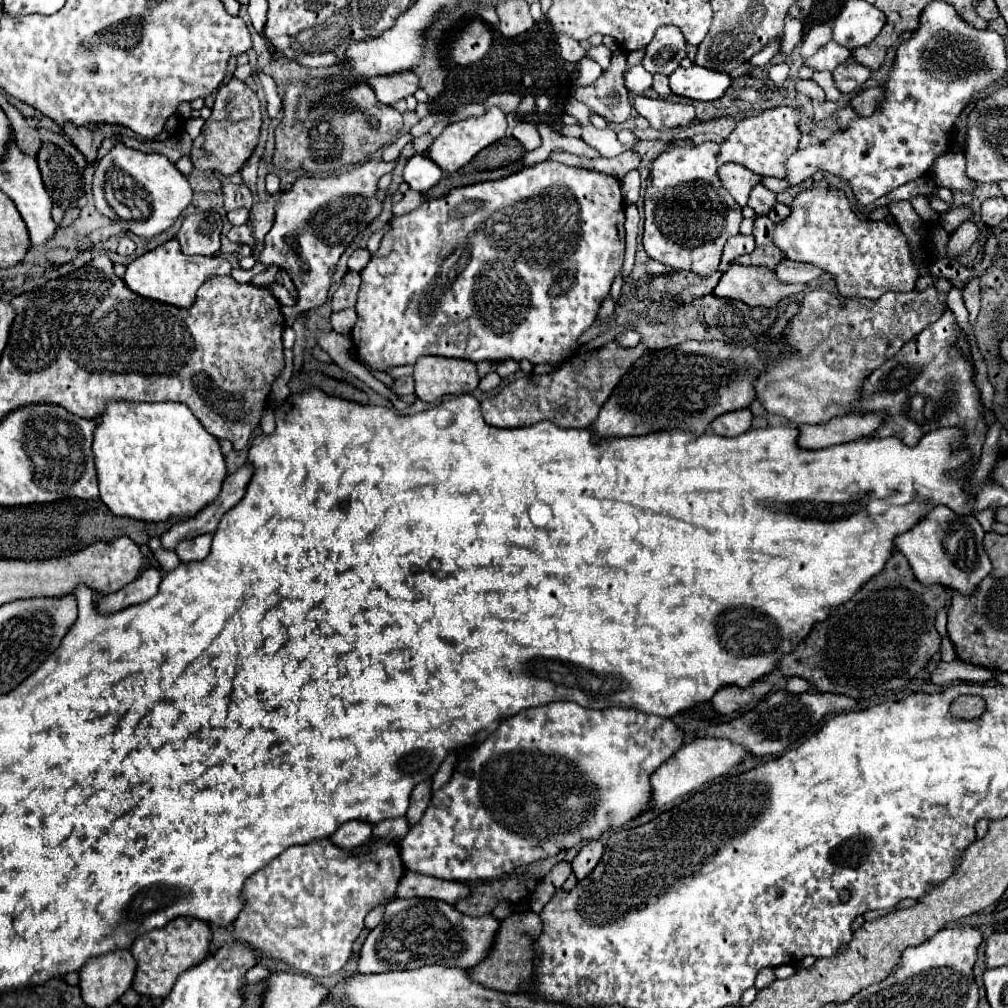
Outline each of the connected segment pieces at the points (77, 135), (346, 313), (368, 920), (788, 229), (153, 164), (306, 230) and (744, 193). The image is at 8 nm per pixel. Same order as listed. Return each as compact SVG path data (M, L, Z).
M73 123L63 125L65 135L71 139L71 143L85 155L87 163L97 163L97 151L103 143L103 139L111 137L115 133L113 125L101 125L101 131L97 125L93 127L73 127Z
M343 309L343 311L331 315L331 327L337 333L349 333L353 323L355 323L355 319L357 319L355 309Z
M379 903L379 907L373 907L373 911L367 913L367 917L365 917L365 927L367 927L367 929L373 929L373 927L383 919L385 905L387 905L387 903Z
M805 189L801 191L795 201L791 215L775 225L775 245L783 251L787 259L813 263L835 277L837 291L845 297L859 295L877 299L887 291L913 291L913 285L919 277L919 271L911 259L911 251L907 245L905 235L901 233L899 225L891 221L863 221L851 211L851 201L845 193L837 189Z
M123 145L113 147L97 165L93 179L95 207L111 221L131 221L133 235L151 239L167 231L189 207L193 189L183 173L163 155L141 153Z
M369 159L353 171L333 177L299 177L291 191L283 191L275 205L275 223L265 235L265 247L259 261L285 269L297 289L297 307L317 309L327 301L331 275L349 243L383 211L377 201L379 179L393 171L395 163Z
M727 163L721 167L719 171L721 175L721 181L725 183L725 187L731 191L731 195L735 197L735 201L745 207L747 201L749 201L749 193L755 185L759 185L763 181L761 175L741 167L741 165L733 165L733 163Z

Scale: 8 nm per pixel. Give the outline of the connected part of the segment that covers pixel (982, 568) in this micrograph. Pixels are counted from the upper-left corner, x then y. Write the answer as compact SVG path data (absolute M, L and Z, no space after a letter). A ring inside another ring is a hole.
M933 507L925 519L921 519L913 529L897 535L895 545L901 551L913 573L923 585L943 585L961 595L973 595L977 585L991 573L991 561L983 549L985 531L979 521L971 515L957 515L949 507Z

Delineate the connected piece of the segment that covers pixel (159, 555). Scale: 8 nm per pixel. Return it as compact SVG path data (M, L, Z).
M152 537L147 545L151 551L153 549L153 554L159 561L162 569L166 572L175 569L175 567L181 564L181 561L174 551L165 550L159 543L161 543L159 538Z

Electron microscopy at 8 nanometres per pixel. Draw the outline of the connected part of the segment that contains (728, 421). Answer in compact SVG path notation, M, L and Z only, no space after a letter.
M745 407L745 409L729 411L727 415L719 415L717 419L713 419L711 429L713 429L713 433L723 435L723 437L737 437L751 429L751 421L753 421L753 415Z

